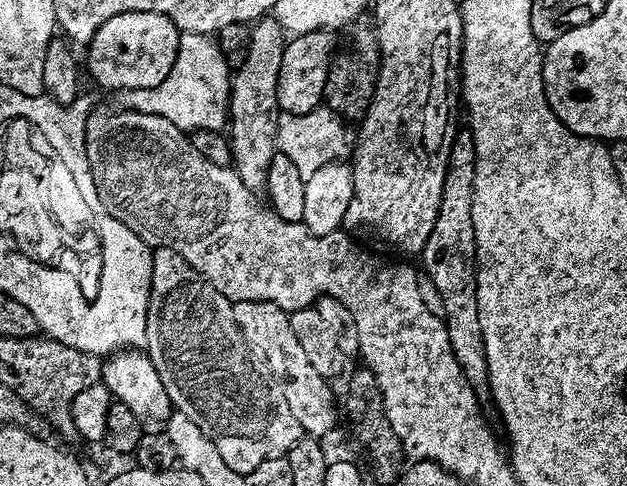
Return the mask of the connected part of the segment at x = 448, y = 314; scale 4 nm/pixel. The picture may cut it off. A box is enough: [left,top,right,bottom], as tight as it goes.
[422,132,488,387]

